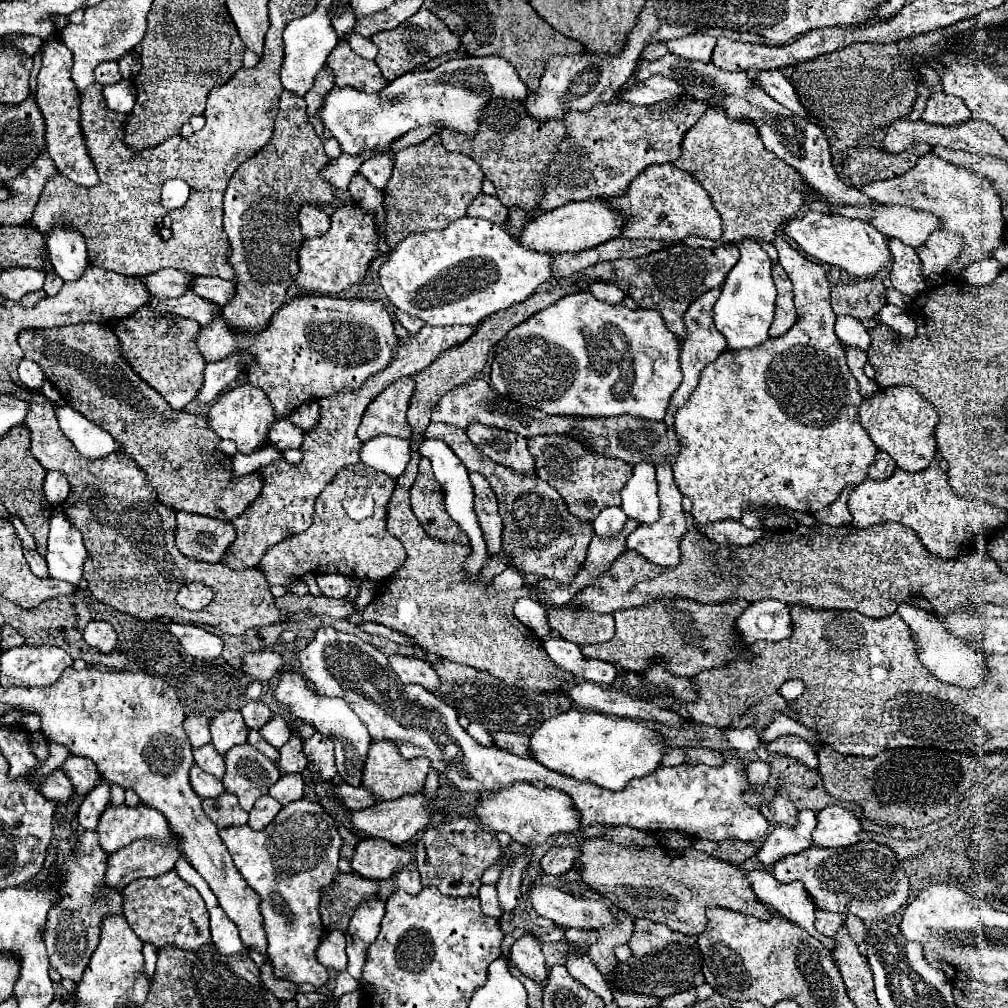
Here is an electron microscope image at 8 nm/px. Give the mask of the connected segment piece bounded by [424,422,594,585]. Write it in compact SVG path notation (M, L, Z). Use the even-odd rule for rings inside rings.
M431 422L424 431L424 437L430 439L442 439L452 451L460 457L460 461L466 465L468 471L482 473L492 491L498 497L500 517L504 521L504 533L502 533L502 549L504 555L516 571L524 575L534 577L546 577L560 585L572 585L576 573L582 569L582 563L586 559L586 549L592 539L592 527L590 523L578 521L568 507L564 507L564 499L548 485L544 483L536 473L520 475L514 471L508 471L506 467L500 467L498 463L492 463L492 459L484 459L476 447L472 447L472 441L468 439L466 431L460 431L458 427L444 425L444 423Z

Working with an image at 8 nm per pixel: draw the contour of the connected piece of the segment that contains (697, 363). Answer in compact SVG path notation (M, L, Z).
M716 287L716 289L710 289L708 293L700 295L700 297L690 305L690 309L688 309L686 315L684 315L684 323L686 323L686 329L688 329L688 339L682 341L682 351L680 351L680 363L682 363L684 381L682 381L682 385L676 389L676 393L672 395L668 413L666 413L666 417L664 417L664 421L666 421L668 427L672 427L672 419L674 419L676 407L684 405L684 401L688 399L688 395L696 389L700 371L702 371L708 363L712 363L712 361L726 349L726 339L716 331L716 327L714 327L714 323L712 323L712 307L714 307L718 295L720 295L720 289L718 289L718 287Z

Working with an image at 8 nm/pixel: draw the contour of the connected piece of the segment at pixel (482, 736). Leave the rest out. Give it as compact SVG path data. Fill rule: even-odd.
M470 723L468 727L466 727L466 731L468 731L468 735L470 737L474 737L478 743L484 743L484 745L494 745L492 743L492 737L490 737L490 733L480 725L480 723Z

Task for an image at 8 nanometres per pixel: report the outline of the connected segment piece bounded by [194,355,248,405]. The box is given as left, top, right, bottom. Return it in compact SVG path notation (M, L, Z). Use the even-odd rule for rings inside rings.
M230 355L220 363L206 365L204 383L194 401L198 401L200 405L214 403L216 397L228 387L228 383L232 383L240 375L240 367L244 367L244 363L248 363L248 355Z

